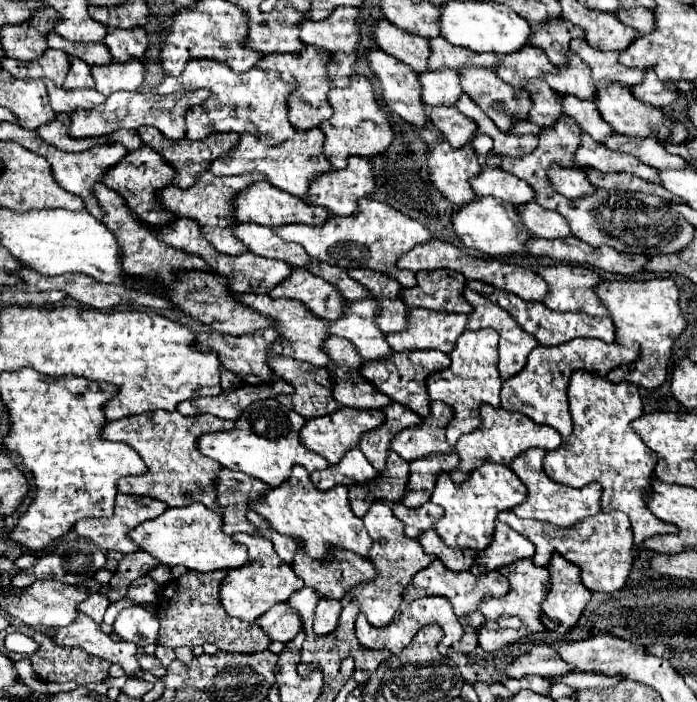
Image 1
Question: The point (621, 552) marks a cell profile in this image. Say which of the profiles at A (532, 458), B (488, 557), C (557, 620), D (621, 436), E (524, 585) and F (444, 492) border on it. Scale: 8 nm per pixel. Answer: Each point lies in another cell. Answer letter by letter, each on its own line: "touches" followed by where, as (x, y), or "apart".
A: touches (551, 522)
B: touches (520, 534)
C: touches (573, 564)
D: touches (629, 522)
E: touches (537, 565)
F: touches (502, 511)

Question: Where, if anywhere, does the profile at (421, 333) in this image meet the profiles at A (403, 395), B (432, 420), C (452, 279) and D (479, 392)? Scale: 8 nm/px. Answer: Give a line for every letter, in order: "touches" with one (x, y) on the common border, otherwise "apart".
A: touches (424, 349)
B: apart
C: touches (439, 310)
D: touches (456, 342)

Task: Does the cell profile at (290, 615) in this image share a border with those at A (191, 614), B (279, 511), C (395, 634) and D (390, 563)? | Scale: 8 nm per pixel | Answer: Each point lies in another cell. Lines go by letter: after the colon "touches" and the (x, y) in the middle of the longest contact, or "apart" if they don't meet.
A: touches (264, 631)
B: apart
C: apart
D: apart

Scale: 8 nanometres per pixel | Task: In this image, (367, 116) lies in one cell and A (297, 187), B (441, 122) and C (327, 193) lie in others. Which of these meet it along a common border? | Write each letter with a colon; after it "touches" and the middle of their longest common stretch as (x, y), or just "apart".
A: touches (323, 151)
B: apart
C: touches (351, 157)

